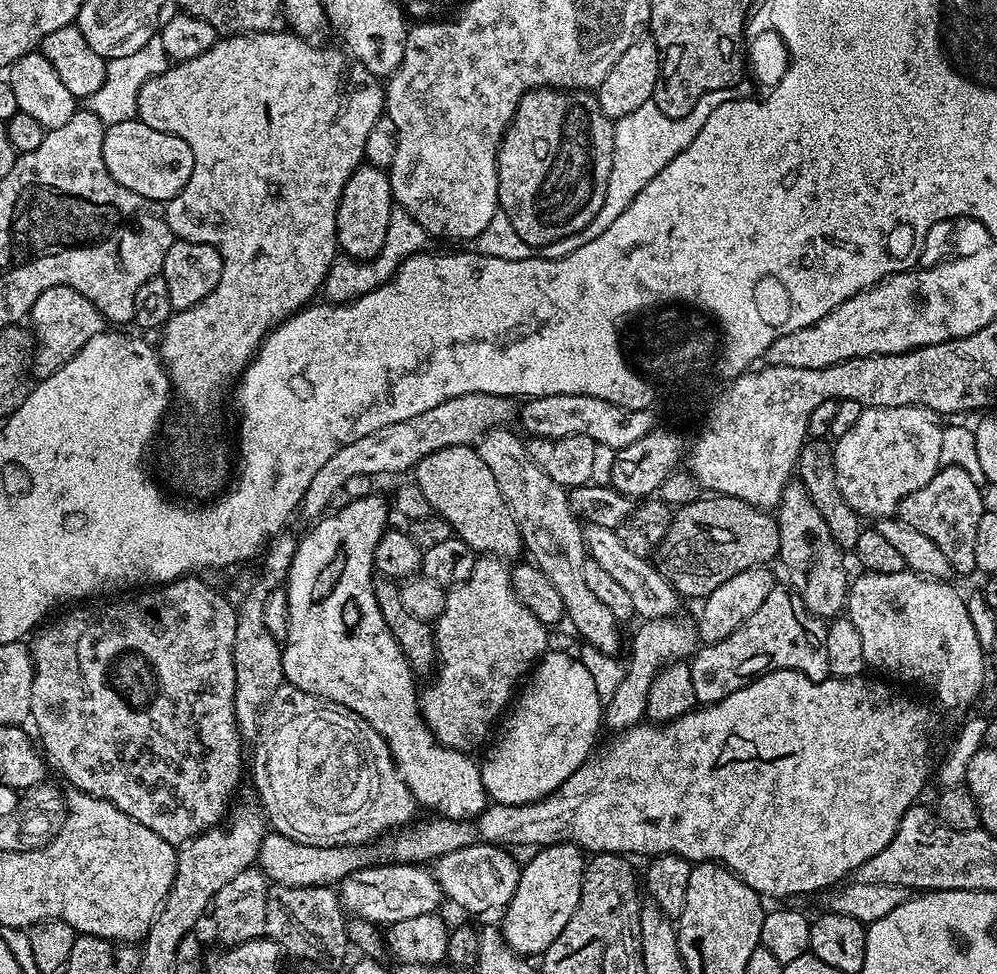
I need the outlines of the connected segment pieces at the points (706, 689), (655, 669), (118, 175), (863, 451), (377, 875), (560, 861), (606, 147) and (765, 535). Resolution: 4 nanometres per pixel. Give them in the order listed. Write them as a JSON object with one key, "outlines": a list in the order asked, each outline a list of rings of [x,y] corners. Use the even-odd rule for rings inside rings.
{"outlines":[[[[777,586],[766,594],[766,602],[734,634],[722,638],[722,642],[704,644],[691,657],[690,667],[694,694],[701,705],[734,694],[734,690],[765,672],[794,670],[811,680],[826,680],[830,676],[826,662],[826,624],[821,617],[804,609],[802,598],[791,587]]],[[[660,617],[643,621],[639,625],[640,628],[632,640],[630,658],[626,660],[622,682],[618,684],[611,700],[607,701],[602,714],[605,727],[612,729],[610,731],[621,732],[641,723],[648,705],[650,682],[665,664],[681,661],[693,653],[694,642],[696,643],[695,629],[679,620],[675,617]]],[[[138,118],[105,127],[102,158],[114,182],[126,186],[126,190],[134,190],[134,194],[142,194],[142,198],[157,202],[175,198],[182,186],[190,182],[190,174],[194,170],[194,154],[182,138],[163,132],[161,128],[146,126],[146,122]]],[[[886,406],[885,408],[864,408],[858,414],[858,422],[846,430],[846,434],[835,437],[832,453],[834,454],[834,470],[838,478],[838,486],[842,490],[842,498],[855,510],[861,518],[891,517],[906,498],[914,490],[926,486],[930,478],[942,467],[942,434],[944,428],[940,424],[941,417],[928,408],[910,406]]],[[[381,862],[373,864],[370,868],[360,868],[354,874],[350,874],[345,880],[341,880],[338,885],[338,895],[345,913],[353,917],[368,920],[377,926],[391,926],[398,922],[406,922],[406,918],[418,918],[427,912],[435,913],[436,908],[442,901],[442,893],[435,875],[428,872],[427,867],[415,866],[413,864],[394,864],[391,862]]],[[[550,844],[533,852],[536,853],[528,865],[523,865],[518,886],[502,912],[504,942],[525,958],[539,957],[566,930],[566,922],[570,922],[580,901],[586,867],[585,853],[574,844]]],[[[534,88],[518,102],[516,113],[512,116],[512,122],[508,125],[508,131],[504,133],[504,139],[500,141],[500,153],[498,162],[498,198],[500,199],[500,211],[510,218],[510,226],[514,226],[514,234],[522,238],[533,250],[539,250],[542,246],[550,246],[562,238],[570,238],[570,234],[578,234],[602,210],[602,202],[606,202],[606,182],[610,182],[610,166],[614,158],[614,134],[616,125],[606,114],[602,114],[602,106],[597,102],[595,95],[588,90],[561,90],[558,88]]],[[[705,495],[675,509],[670,530],[654,553],[656,570],[670,581],[681,597],[710,595],[734,574],[771,565],[780,555],[776,517],[733,496]]]]}

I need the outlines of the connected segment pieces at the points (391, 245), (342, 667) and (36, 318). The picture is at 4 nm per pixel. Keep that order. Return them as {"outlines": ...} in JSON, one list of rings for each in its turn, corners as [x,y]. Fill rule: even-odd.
{"outlines":[[[[399,206],[393,207],[390,226],[386,230],[386,242],[382,250],[373,260],[354,260],[351,258],[337,258],[330,266],[330,270],[324,279],[322,296],[330,304],[347,304],[350,300],[357,300],[364,294],[370,294],[370,290],[378,290],[396,272],[407,256],[416,252],[423,252],[429,247],[430,237],[427,232],[414,222],[412,215]]],[[[373,494],[366,498],[358,498],[357,500],[348,500],[345,508],[340,508],[336,513],[325,514],[311,525],[312,528],[303,537],[299,537],[296,553],[292,559],[292,565],[288,571],[286,581],[286,589],[288,588],[288,633],[282,636],[282,670],[287,683],[292,684],[298,690],[306,690],[306,694],[314,694],[320,700],[326,700],[329,704],[335,704],[341,708],[346,708],[354,713],[355,716],[361,716],[368,725],[370,725],[377,734],[388,743],[390,754],[396,763],[396,769],[400,771],[400,776],[406,782],[406,786],[412,792],[417,805],[421,809],[433,808],[433,813],[439,814],[444,818],[475,818],[484,811],[489,803],[488,794],[482,786],[482,778],[480,777],[480,765],[467,752],[459,752],[453,748],[448,748],[445,744],[440,743],[436,739],[428,724],[424,720],[424,713],[420,710],[420,702],[418,699],[418,684],[416,688],[417,677],[414,675],[411,666],[408,664],[407,658],[402,654],[402,650],[398,646],[398,642],[394,638],[394,634],[390,634],[390,630],[386,626],[386,618],[382,618],[382,610],[378,610],[378,598],[374,594],[374,565],[372,563],[372,555],[378,546],[378,542],[382,538],[382,534],[389,527],[388,524],[388,508],[390,512],[390,504],[380,497],[380,494]]],[[[54,286],[38,294],[38,302],[34,302],[30,313],[31,320],[30,331],[35,344],[30,372],[33,377],[36,376],[37,381],[44,380],[62,366],[66,366],[66,362],[70,362],[70,358],[74,358],[74,354],[78,354],[78,350],[82,350],[86,342],[90,342],[90,338],[106,328],[104,316],[94,306],[94,302],[90,302],[90,298],[78,294],[78,290],[70,286]]]]}

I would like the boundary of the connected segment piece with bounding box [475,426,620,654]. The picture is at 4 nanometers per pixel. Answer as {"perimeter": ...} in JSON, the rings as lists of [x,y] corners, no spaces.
{"perimeter":[[[508,426],[491,428],[487,434],[480,437],[475,450],[482,458],[482,462],[486,462],[490,474],[494,474],[494,482],[498,482],[498,490],[502,490],[502,496],[506,498],[506,506],[510,506],[510,514],[514,514],[514,522],[518,522],[523,551],[529,552],[532,555],[529,556],[531,563],[540,568],[542,574],[550,578],[550,582],[554,582],[554,590],[558,590],[558,595],[562,597],[567,619],[569,621],[572,619],[571,627],[575,635],[581,641],[584,639],[583,643],[589,648],[596,648],[599,652],[609,654],[619,653],[620,632],[616,629],[619,628],[618,622],[614,614],[610,614],[610,610],[586,587],[586,562],[590,557],[584,543],[584,528],[568,501],[569,489],[554,482],[554,478],[550,478],[546,470],[537,466],[534,458],[530,458],[525,441],[523,439],[520,441],[511,432],[512,430]]]}

